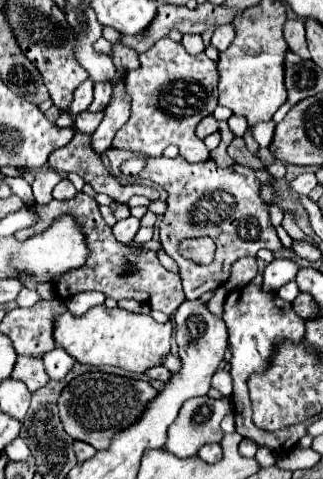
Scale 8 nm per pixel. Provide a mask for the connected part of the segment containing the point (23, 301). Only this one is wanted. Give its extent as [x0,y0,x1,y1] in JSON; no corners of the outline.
[16,289,40,307]

